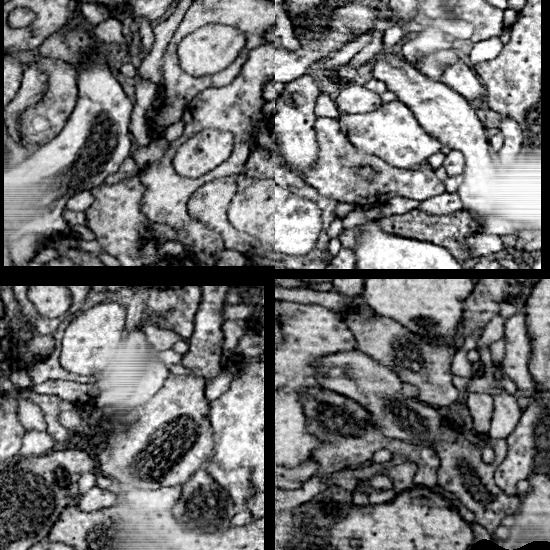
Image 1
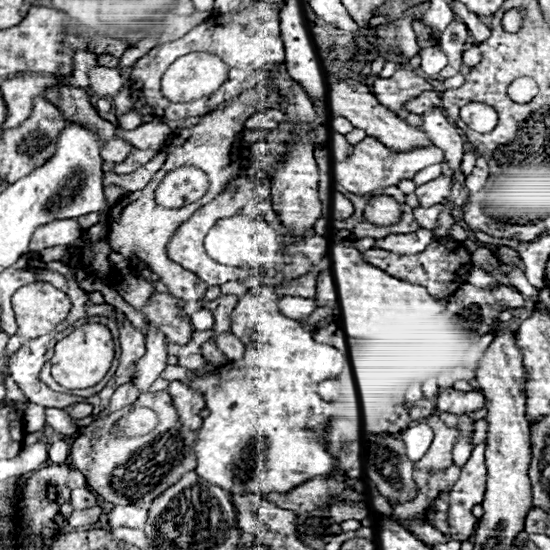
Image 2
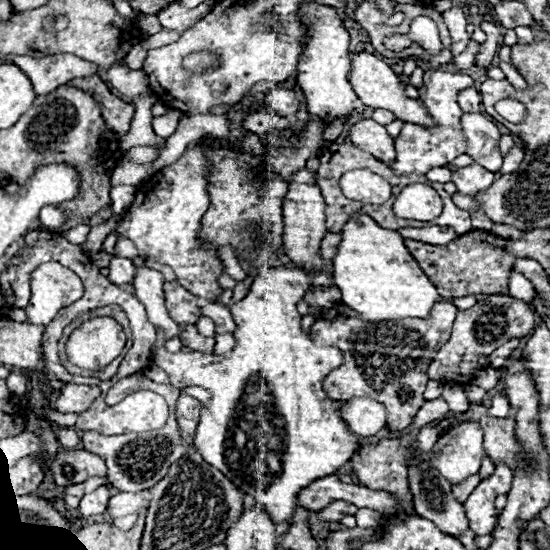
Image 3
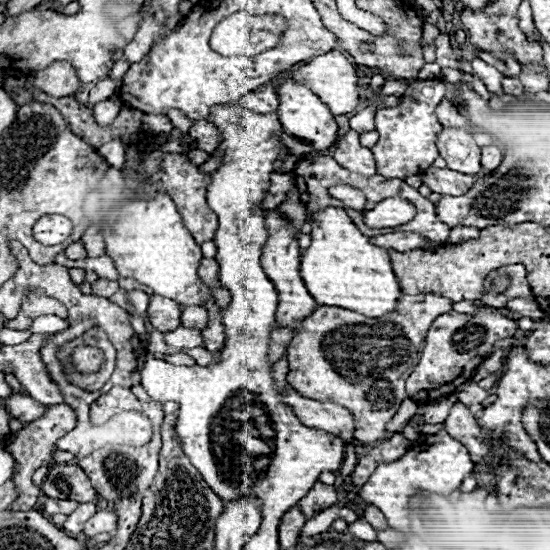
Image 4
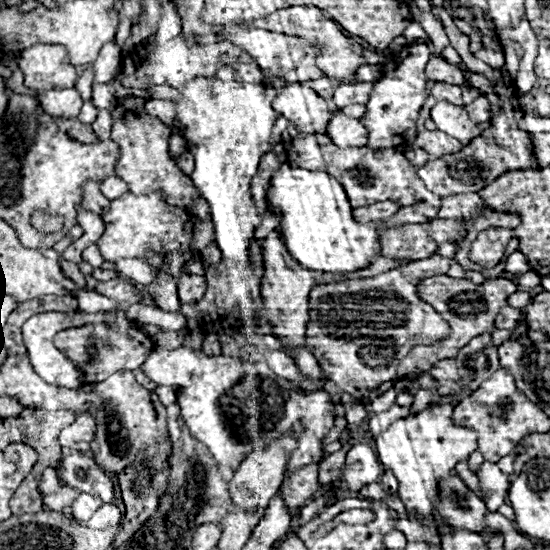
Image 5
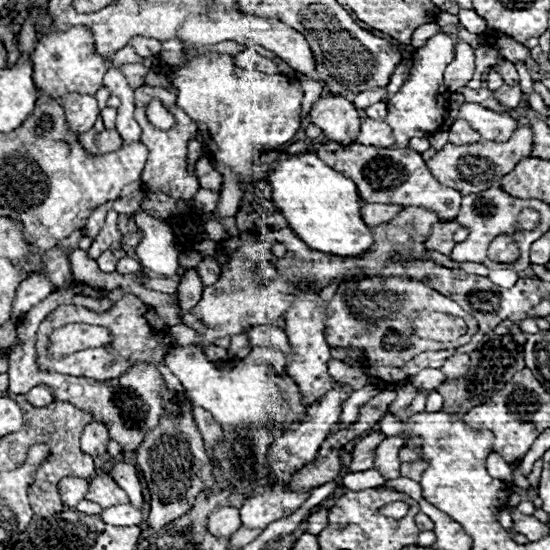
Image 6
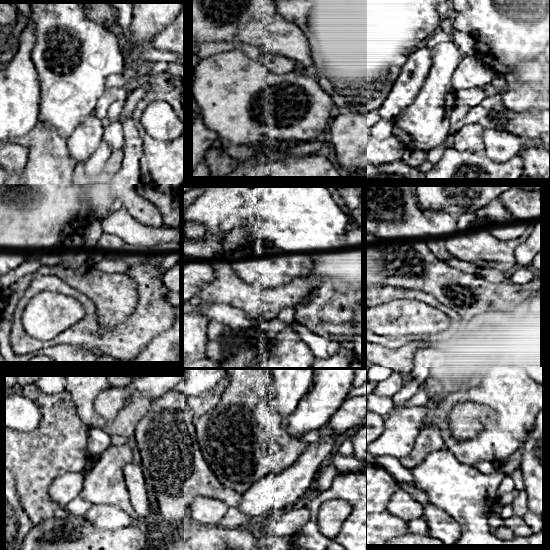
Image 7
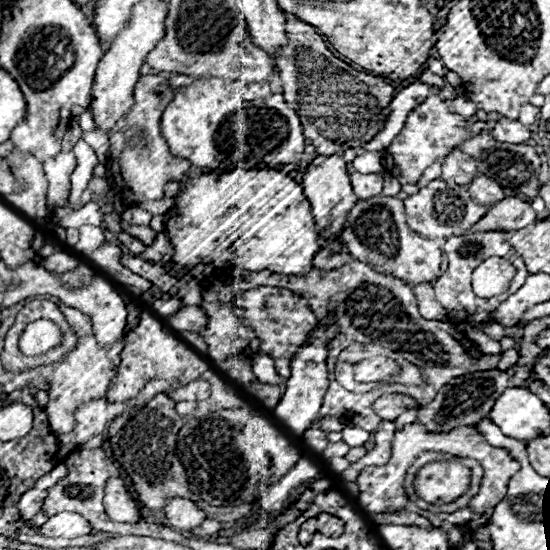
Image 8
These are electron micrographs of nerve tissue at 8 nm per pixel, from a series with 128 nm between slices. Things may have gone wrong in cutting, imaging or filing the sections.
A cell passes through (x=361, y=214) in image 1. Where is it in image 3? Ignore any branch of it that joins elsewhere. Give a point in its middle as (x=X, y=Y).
(x=272, y=462)

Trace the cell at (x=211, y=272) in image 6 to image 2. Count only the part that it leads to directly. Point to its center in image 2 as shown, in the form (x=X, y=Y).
(x=229, y=345)

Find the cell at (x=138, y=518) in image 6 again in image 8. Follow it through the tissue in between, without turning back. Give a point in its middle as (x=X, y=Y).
(x=70, y=526)

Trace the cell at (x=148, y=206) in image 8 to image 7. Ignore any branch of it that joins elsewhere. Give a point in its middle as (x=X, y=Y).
(x=220, y=164)

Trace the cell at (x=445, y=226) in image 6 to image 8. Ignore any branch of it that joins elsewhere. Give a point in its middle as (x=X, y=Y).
(x=430, y=310)

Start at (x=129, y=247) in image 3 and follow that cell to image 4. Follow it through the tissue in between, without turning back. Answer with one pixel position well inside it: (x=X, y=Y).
(x=100, y=265)

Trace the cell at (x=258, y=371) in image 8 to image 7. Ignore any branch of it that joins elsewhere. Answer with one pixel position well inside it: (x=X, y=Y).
(x=321, y=347)

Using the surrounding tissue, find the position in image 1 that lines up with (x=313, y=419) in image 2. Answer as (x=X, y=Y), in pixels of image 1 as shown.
(x=328, y=399)

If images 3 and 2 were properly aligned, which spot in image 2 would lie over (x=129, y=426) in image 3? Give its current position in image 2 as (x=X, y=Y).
(x=120, y=440)

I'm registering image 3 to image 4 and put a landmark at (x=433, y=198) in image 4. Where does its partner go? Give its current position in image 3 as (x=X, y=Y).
(x=455, y=193)

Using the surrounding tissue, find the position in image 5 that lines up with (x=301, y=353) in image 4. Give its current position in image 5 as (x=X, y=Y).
(x=302, y=326)

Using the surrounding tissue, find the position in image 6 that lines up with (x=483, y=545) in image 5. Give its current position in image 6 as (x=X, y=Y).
(x=506, y=539)

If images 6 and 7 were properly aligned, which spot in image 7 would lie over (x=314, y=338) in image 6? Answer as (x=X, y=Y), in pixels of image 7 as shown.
(x=305, y=336)

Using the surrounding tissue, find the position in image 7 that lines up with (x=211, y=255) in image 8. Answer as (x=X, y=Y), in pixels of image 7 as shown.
(x=233, y=233)

